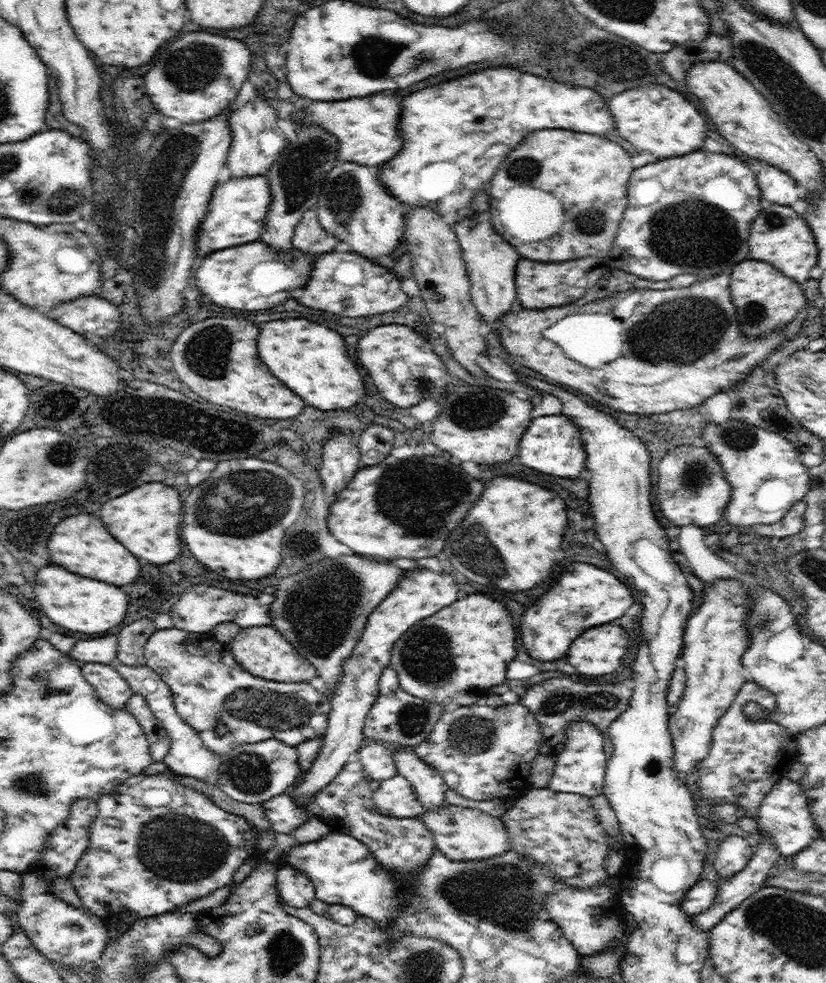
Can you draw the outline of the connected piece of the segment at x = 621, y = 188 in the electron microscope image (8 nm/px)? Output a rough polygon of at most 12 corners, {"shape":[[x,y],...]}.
{"shape":[[554,128],[526,136],[486,191],[520,180],[562,200],[542,262],[607,256],[628,204],[632,157]]}

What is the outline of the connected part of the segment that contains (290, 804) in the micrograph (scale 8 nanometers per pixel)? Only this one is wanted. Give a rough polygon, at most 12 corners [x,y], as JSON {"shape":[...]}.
{"shape":[[282,793],[261,803],[276,833],[291,832],[311,812]]}

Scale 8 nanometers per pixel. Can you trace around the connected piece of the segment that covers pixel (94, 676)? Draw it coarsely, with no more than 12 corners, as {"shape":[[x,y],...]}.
{"shape":[[84,663],[102,703],[126,708],[134,692],[115,668]]}

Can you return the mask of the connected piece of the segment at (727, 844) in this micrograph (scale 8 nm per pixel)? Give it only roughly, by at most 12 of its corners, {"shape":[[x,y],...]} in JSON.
{"shape":[[728,835],[717,845],[713,866],[720,878],[740,872],[755,844]]}

